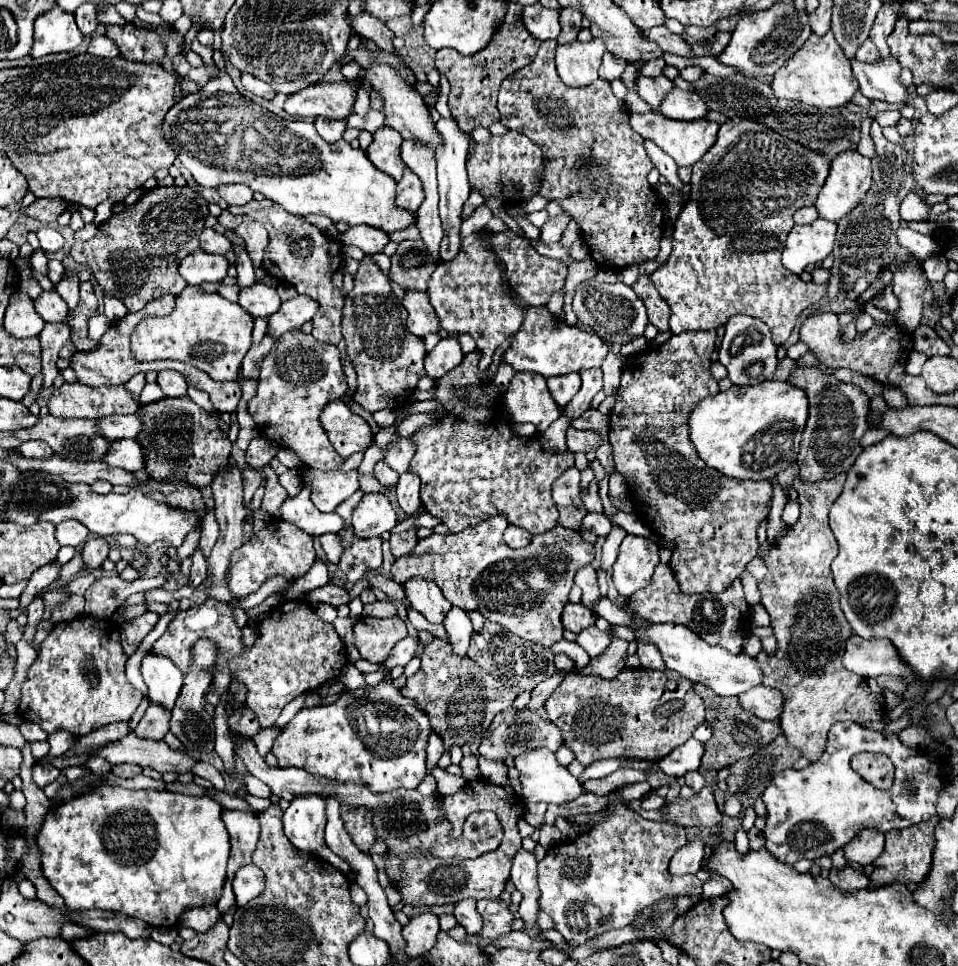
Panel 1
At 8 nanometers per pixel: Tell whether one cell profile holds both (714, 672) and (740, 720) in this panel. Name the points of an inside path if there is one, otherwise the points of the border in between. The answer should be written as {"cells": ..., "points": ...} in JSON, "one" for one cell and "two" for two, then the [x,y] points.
{"cells":"two","points":[[695,684],[707,685],[720,697],[738,696]]}

